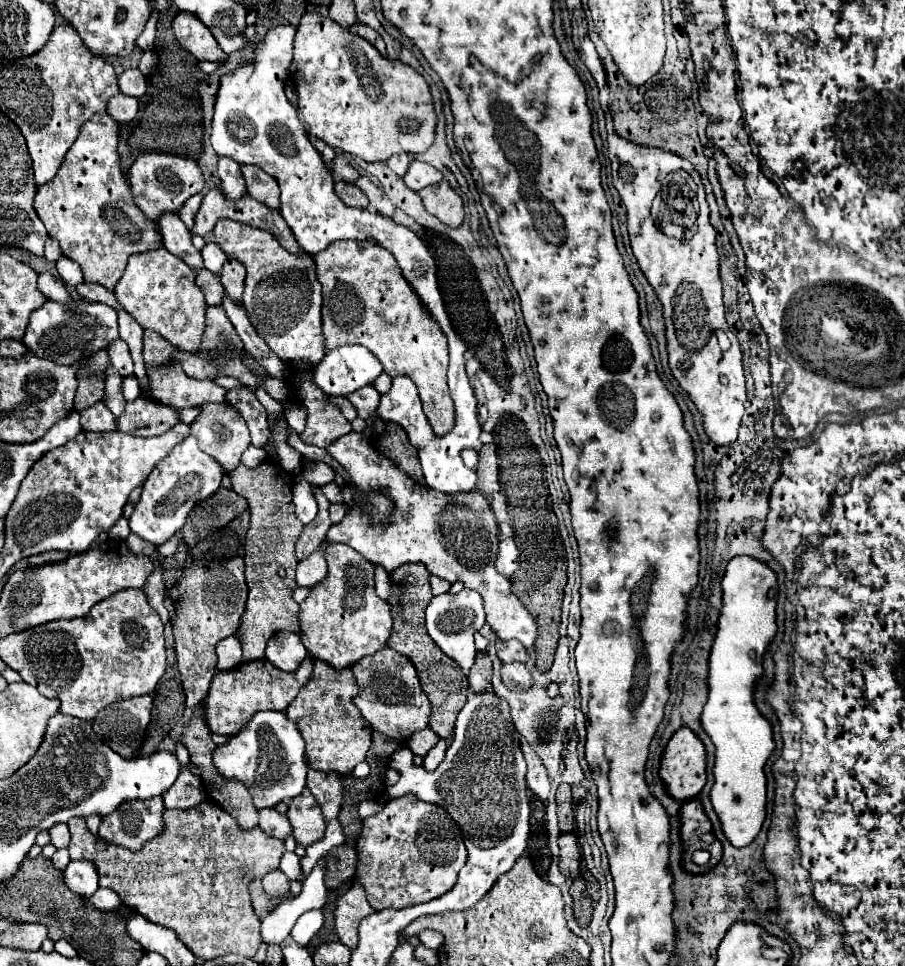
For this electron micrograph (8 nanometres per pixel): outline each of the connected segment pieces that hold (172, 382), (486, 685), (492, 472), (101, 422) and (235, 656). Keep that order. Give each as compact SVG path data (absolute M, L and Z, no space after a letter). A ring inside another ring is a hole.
M179 365L167 367L165 371L161 371L161 369L147 369L147 373L149 373L149 379L151 379L151 395L153 395L153 399L157 403L163 403L163 405L171 405L171 407L197 407L201 403L223 403L225 395L227 395L227 389L219 387L213 381L189 379L181 371Z
M487 653L477 655L475 665L467 675L467 681L471 693L485 693L491 689L491 659L487 657Z
M483 445L479 451L479 465L477 465L477 489L485 495L499 491L499 467L495 445Z
M95 403L91 409L81 413L81 427L85 431L115 431L115 415L103 407L103 403Z
M235 635L225 637L221 643L217 643L217 669L225 671L225 669L235 669L241 663L241 643Z

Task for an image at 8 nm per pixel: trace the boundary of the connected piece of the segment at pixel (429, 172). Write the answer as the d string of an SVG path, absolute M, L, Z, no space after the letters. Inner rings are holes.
M411 161L409 171L403 175L403 181L405 181L405 185L407 185L409 189L421 191L421 189L427 187L427 185L435 185L435 183L443 181L443 175L441 175L435 167L427 165L427 163Z

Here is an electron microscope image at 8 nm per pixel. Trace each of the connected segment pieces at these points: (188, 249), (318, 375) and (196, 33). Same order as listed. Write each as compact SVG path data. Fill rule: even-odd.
M163 213L159 217L159 229L163 235L163 247L167 251L171 251L179 259L183 259L191 269L195 269L195 271L203 269L201 253L199 253L199 249L193 247L191 233L185 227L185 223L181 223L177 213Z
M343 345L325 355L325 359L311 371L311 381L325 391L327 395L349 395L351 391L371 385L383 373L383 365L379 359L373 359L373 353L367 347L357 345Z
M177 13L173 19L173 33L177 43L193 53L199 61L225 61L227 55L219 49L213 33L195 17Z

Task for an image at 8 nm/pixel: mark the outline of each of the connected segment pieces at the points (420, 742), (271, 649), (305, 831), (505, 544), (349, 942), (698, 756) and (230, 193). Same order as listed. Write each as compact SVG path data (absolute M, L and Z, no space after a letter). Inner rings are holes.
M425 727L423 731L417 731L417 733L411 735L411 739L409 739L409 747L411 747L411 751L413 751L415 755L425 757L427 751L435 747L437 739L439 739L439 737L437 737L429 727Z
M281 631L273 635L265 649L265 659L271 661L281 671L295 671L305 657L307 657L307 651L299 635L291 631Z
M305 787L301 795L293 797L287 811L289 823L293 825L293 837L297 845L309 847L311 843L323 839L325 835L325 817L317 805L313 793Z
M503 539L499 543L497 569L503 575L507 575L507 577L513 577L513 573L519 569L519 563L517 563L517 545L515 545L513 539Z
M355 883L345 895L337 899L337 909L335 909L335 931L349 949L357 945L357 927L361 919L375 910L365 899L365 889Z
M681 727L667 743L663 757L661 757L661 767L659 767L659 777L665 783L665 791L679 803L685 803L693 797L699 795L699 791L705 785L705 747L703 743L695 737L695 733L687 727Z
M219 159L217 173L221 179L221 191L223 191L225 199L237 201L243 195L247 195L247 187L245 187L245 179L241 175L241 167L237 163L233 163L233 159Z

